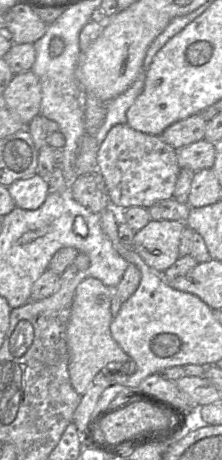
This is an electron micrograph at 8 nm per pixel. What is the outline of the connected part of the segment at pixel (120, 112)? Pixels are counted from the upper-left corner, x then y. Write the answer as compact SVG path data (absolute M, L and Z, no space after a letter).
M141 69L136 81L124 93L106 103L105 121L95 135L98 147L113 126L126 123L128 109L144 90L146 73Z

